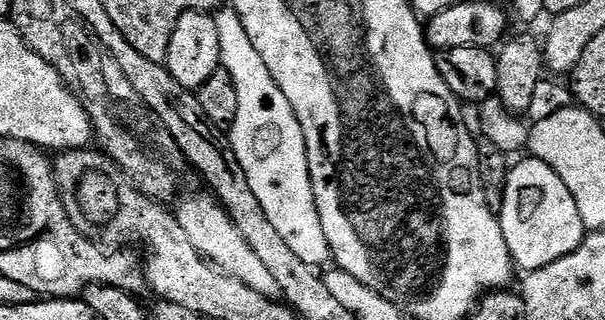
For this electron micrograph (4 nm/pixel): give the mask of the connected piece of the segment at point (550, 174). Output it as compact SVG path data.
M526 157L519 164L512 166L507 173L507 184L503 194L503 204L497 212L499 224L505 233L505 245L509 245L509 253L516 268L524 267L524 272L530 273L541 269L545 265L553 265L566 255L572 255L579 248L585 238L581 215L577 209L577 203L573 195L566 188L565 182L545 161L534 157Z

